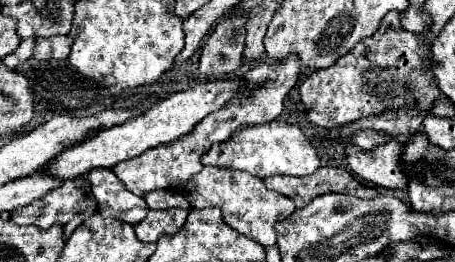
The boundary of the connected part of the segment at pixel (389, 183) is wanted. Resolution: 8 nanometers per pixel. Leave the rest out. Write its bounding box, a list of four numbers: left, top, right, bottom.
[349,142,409,190]

